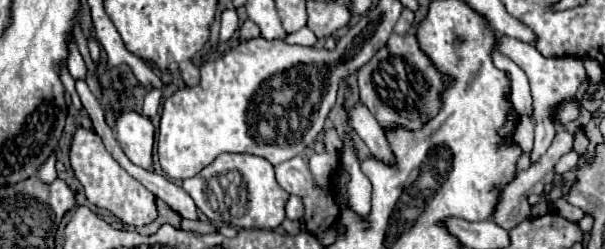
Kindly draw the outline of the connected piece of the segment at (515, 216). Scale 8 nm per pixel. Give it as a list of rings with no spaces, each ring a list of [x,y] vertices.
[[[559,128],[557,134],[555,134],[555,140],[553,140],[551,146],[549,146],[549,150],[547,150],[529,170],[525,170],[525,172],[521,172],[521,174],[515,174],[515,178],[513,178],[507,186],[503,186],[503,190],[501,190],[501,194],[499,194],[499,200],[497,200],[497,206],[495,206],[495,212],[493,212],[493,220],[495,220],[497,226],[501,226],[501,228],[505,228],[505,230],[511,230],[513,226],[517,226],[519,222],[523,222],[525,218],[531,216],[531,206],[529,206],[529,202],[527,202],[527,196],[533,194],[533,192],[539,192],[539,194],[543,192],[545,184],[549,184],[549,182],[555,178],[555,172],[553,172],[555,162],[557,162],[563,154],[571,152],[571,148],[573,148],[573,134],[569,134],[569,132],[565,132],[565,130]]]

